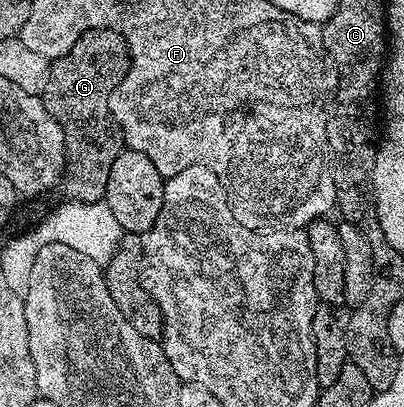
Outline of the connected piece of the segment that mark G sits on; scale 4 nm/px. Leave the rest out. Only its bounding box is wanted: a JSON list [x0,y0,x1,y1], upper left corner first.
[40,28,130,202]

